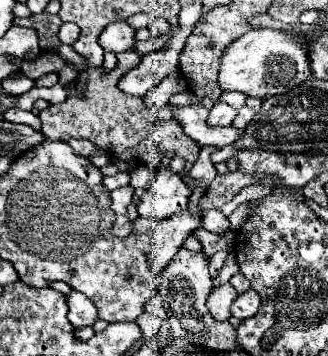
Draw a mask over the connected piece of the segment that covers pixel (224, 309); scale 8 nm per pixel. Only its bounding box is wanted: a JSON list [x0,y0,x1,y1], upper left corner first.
[206,283,238,321]

